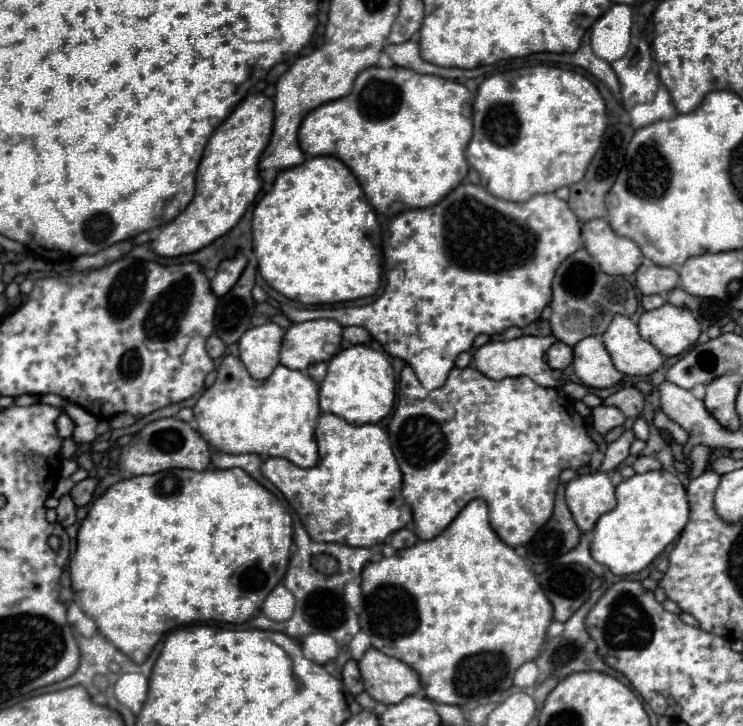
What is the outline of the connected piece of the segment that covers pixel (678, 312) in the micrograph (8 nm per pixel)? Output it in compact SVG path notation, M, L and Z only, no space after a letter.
M664 304L644 312L638 322L640 336L658 348L664 356L678 356L696 344L700 324L686 308Z

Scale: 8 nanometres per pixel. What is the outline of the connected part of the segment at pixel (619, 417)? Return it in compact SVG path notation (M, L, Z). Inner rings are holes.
M596 406L594 410L592 410L592 426L594 426L594 430L598 432L598 434L606 434L608 430L612 430L612 428L616 428L616 426L620 426L620 424L624 424L626 422L626 416L618 410L618 408L614 408L614 406Z

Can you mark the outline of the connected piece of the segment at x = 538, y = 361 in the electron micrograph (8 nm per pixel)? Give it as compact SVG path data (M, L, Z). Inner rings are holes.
M520 336L520 338L516 338L516 340L488 342L488 344L484 344L484 346L480 346L478 350L474 351L474 366L478 368L484 376L488 376L488 378L492 378L492 380L502 380L502 378L508 378L508 376L522 376L522 374L524 374L524 376L530 376L530 378L532 378L536 384L540 384L540 386L552 386L552 388L555 389L562 389L569 398L575 401L581 400L589 392L604 399L625 386L640 388L644 394L648 394L648 392L652 390L650 382L638 382L638 384L620 382L608 389L598 390L587 388L582 384L554 380L554 378L552 378L552 370L550 370L548 364L546 364L546 350L548 350L554 342L556 342L554 336Z

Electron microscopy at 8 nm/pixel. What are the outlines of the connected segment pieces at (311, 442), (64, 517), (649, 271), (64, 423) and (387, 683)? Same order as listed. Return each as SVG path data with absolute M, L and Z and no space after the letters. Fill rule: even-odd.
M226 356L218 368L218 376L212 388L204 390L194 406L194 418L198 422L198 432L216 450L228 454L258 454L258 456L280 456L294 462L300 468L310 468L318 462L318 446L314 438L314 428L320 418L318 406L318 384L304 372L290 370L286 366L276 366L268 380L252 380L244 364L236 356Z
M66 494L66 496L60 498L60 504L58 504L56 512L58 512L58 522L64 528L68 528L68 526L72 526L76 522L76 504L74 504L74 500L72 500L70 494Z
M640 266L636 270L636 286L642 294L666 294L678 286L678 272L666 266Z
M60 414L60 418L56 420L56 426L58 426L58 434L62 436L62 438L70 438L72 434L74 434L74 428L76 428L76 424L74 424L74 420L68 416L68 414Z
M370 648L358 662L366 692L386 706L398 704L406 696L418 694L422 690L420 676L408 668L408 664L386 656L384 652Z

